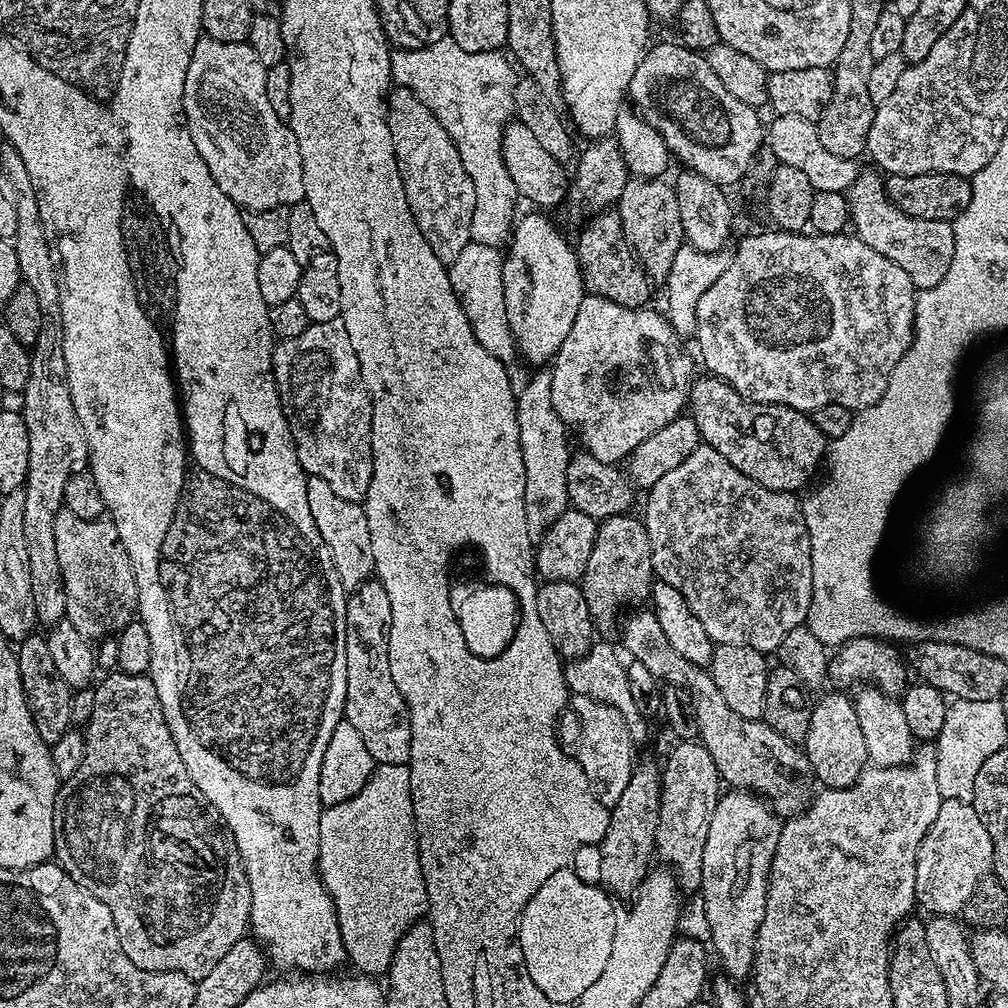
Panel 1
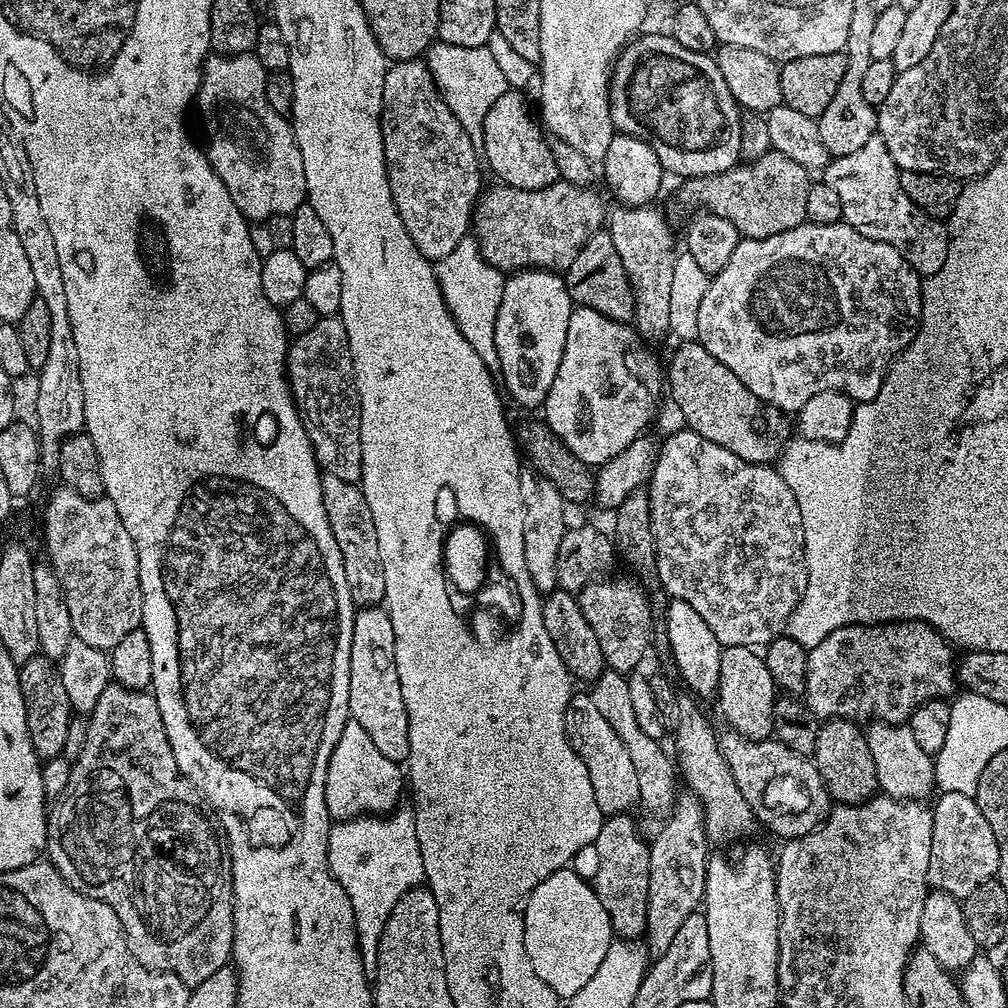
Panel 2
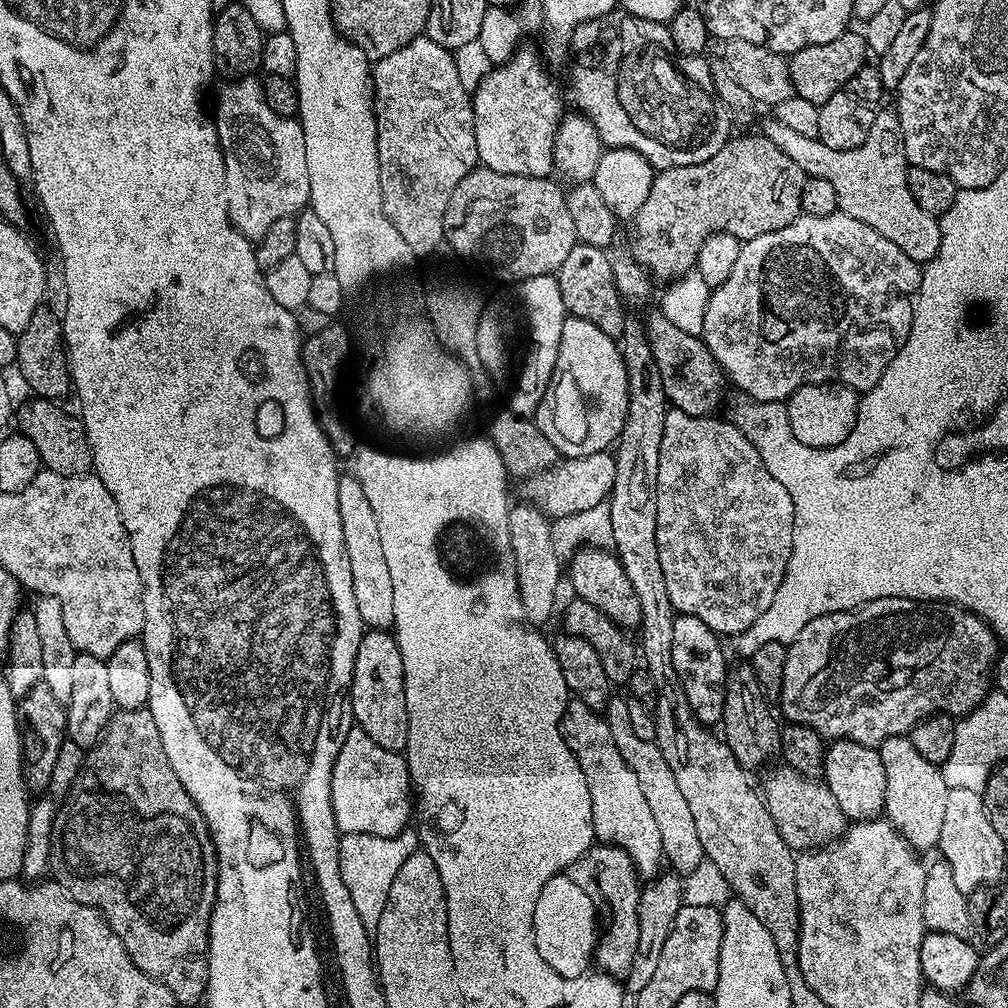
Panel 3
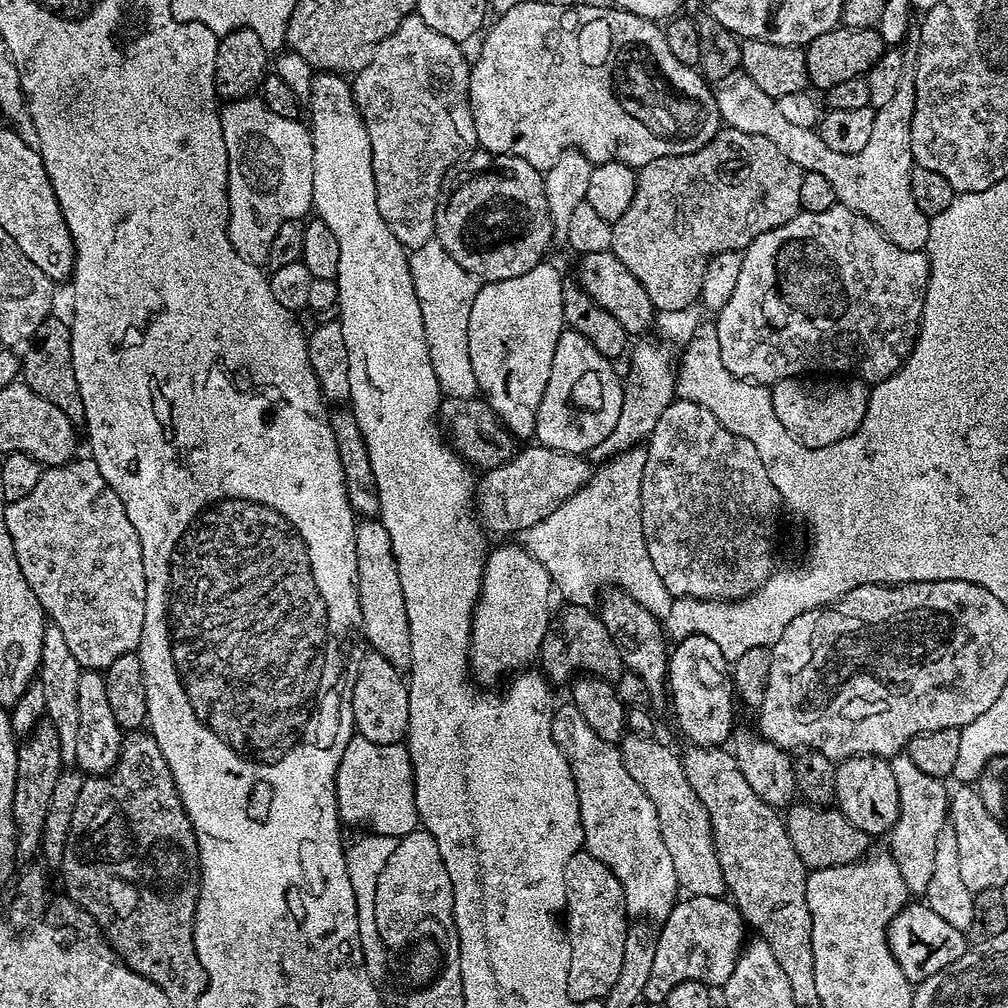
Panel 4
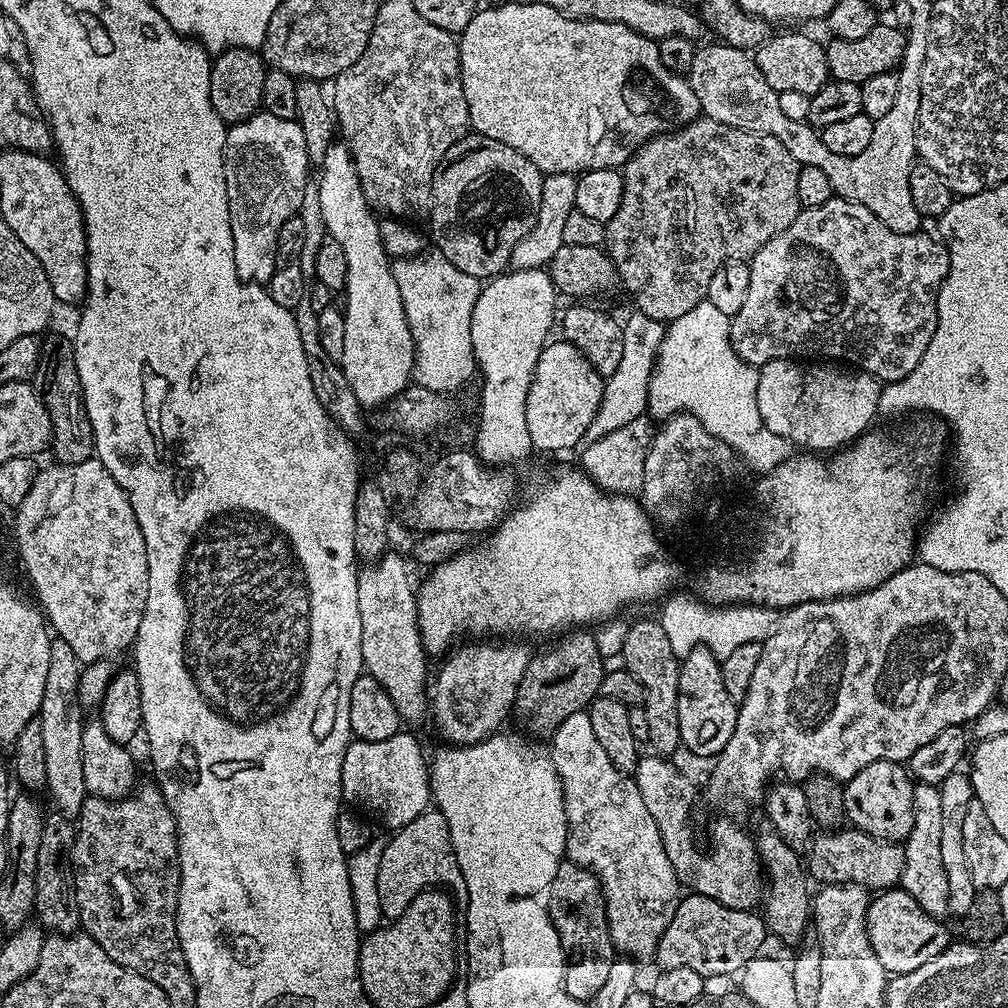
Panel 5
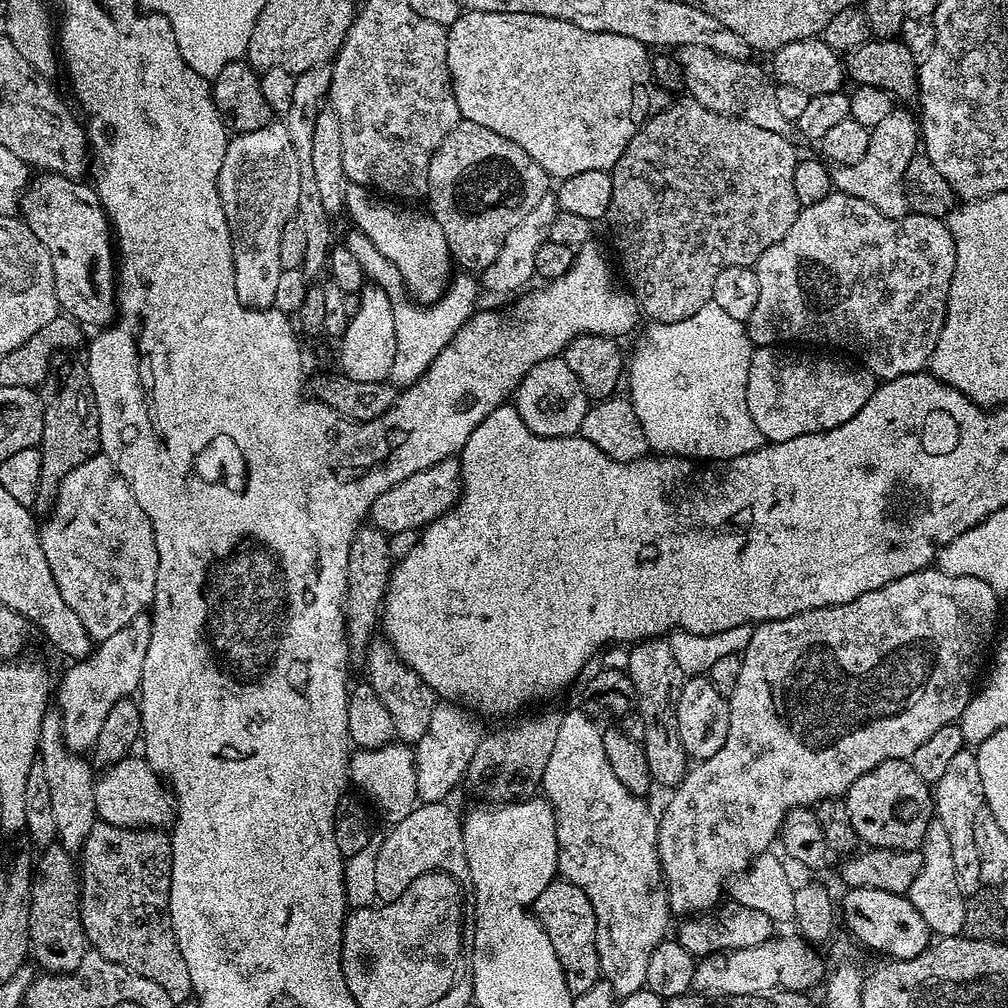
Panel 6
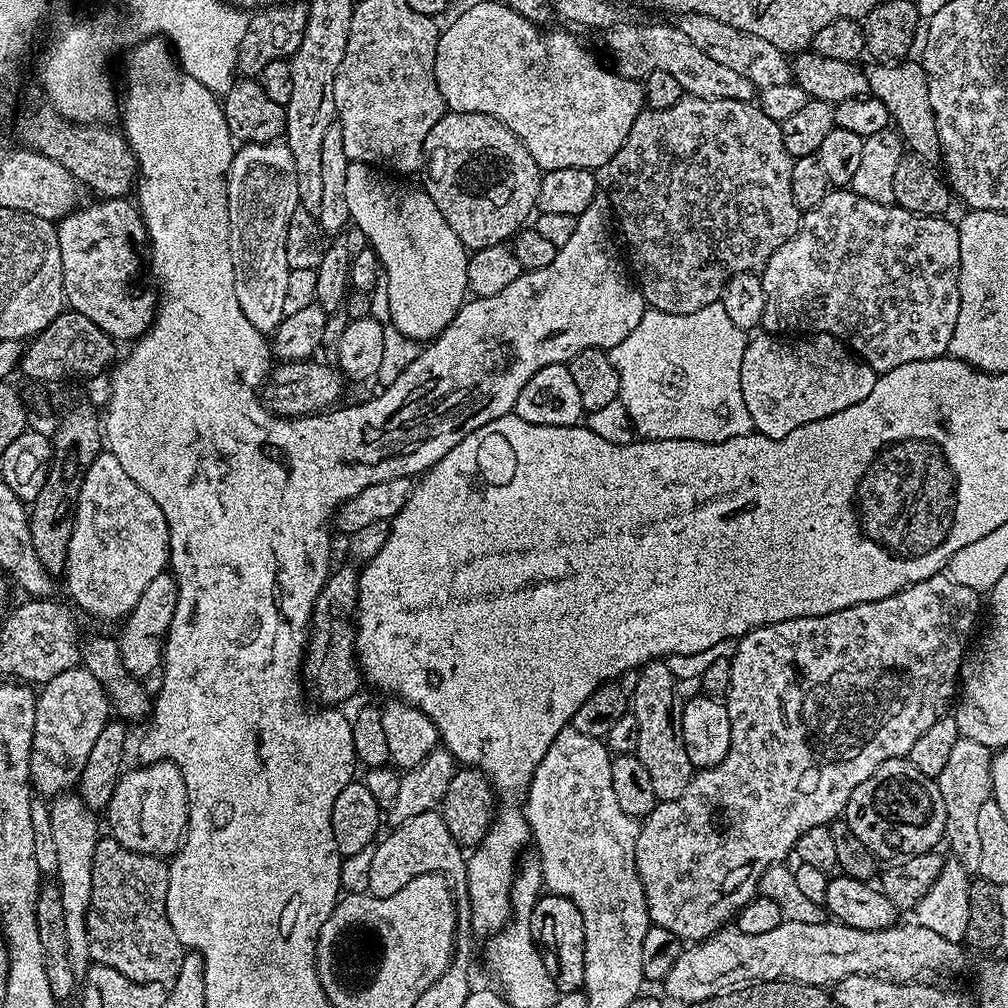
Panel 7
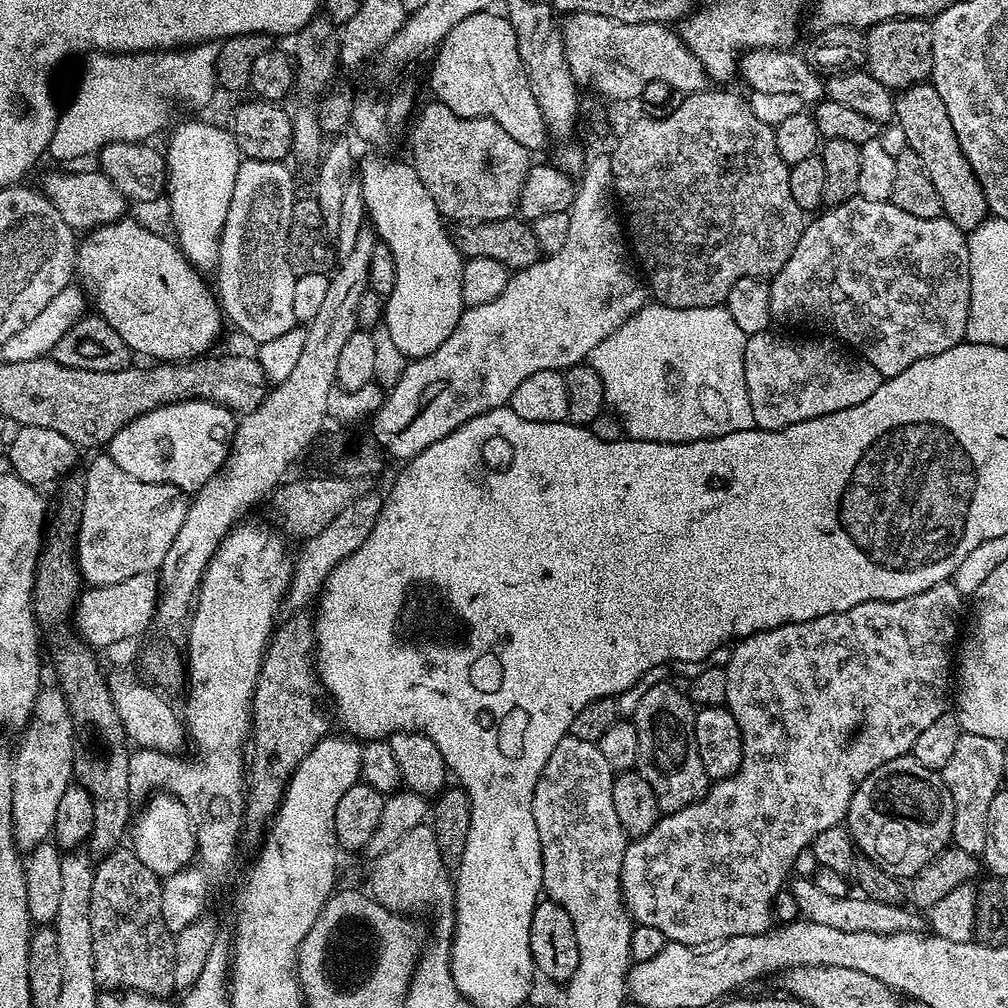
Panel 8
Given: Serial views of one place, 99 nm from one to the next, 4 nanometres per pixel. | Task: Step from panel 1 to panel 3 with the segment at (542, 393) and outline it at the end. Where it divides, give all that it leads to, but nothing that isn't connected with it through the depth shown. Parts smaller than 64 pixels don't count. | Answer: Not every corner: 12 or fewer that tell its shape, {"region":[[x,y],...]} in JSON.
{"region":[[509,507],[510,546],[529,625],[556,608],[562,559],[549,517]]}

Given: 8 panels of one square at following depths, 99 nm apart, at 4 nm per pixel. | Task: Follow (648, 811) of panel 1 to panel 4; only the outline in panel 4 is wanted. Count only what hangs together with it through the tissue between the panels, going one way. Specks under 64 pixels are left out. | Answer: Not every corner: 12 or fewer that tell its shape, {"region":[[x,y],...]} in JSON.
{"region":[[583,850],[566,862],[566,990],[603,1001],[622,974],[622,882]]}

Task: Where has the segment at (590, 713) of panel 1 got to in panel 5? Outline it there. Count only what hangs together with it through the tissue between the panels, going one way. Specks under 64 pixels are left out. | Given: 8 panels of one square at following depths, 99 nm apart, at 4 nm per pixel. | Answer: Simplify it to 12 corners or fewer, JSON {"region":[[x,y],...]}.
{"region":[[587,711],[552,733],[567,859],[617,953],[655,957],[682,885]]}

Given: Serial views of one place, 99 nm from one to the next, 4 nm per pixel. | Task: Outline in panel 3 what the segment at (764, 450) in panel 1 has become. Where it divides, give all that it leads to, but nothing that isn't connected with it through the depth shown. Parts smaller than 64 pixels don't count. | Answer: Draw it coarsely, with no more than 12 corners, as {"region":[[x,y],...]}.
{"region":[[659,310],[646,331],[669,405],[713,415],[726,377]]}

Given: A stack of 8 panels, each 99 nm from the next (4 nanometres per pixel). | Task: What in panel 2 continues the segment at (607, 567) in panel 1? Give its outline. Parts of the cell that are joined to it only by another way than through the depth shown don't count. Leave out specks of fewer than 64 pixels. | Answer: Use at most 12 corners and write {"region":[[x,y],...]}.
{"region":[[597,578],[576,596],[605,665],[641,667],[654,615],[641,581]]}

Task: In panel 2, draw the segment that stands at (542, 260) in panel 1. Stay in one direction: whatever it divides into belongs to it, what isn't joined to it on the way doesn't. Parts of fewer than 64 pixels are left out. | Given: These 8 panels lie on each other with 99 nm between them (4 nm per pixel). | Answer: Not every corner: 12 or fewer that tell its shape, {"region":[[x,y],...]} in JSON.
{"region":[[563,275],[504,282],[499,379],[524,408],[554,386],[574,305]]}

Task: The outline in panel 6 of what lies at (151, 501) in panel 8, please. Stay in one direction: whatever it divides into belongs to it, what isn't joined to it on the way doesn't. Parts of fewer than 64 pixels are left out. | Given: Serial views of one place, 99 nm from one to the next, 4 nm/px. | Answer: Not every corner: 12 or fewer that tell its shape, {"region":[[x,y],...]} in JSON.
{"region":[[110,458],[66,474],[39,525],[93,641],[154,598],[146,510]]}

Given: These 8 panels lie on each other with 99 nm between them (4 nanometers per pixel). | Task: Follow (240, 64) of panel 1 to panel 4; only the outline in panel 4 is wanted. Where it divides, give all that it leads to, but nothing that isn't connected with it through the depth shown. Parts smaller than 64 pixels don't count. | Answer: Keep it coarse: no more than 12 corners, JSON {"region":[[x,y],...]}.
{"region":[[255,95],[219,114],[228,237],[263,265],[313,211],[312,133]]}

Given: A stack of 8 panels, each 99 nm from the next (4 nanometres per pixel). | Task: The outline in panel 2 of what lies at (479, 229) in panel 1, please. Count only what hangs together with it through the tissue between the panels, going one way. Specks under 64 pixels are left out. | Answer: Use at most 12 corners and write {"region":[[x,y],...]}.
{"region":[[437,42],[426,63],[473,144],[510,88],[487,46]]}

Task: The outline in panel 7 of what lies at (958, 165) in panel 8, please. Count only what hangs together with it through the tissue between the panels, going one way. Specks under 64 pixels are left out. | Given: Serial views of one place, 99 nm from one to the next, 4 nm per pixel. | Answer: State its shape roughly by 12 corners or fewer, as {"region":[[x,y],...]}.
{"region":[[919,59],[872,62],[868,90],[909,153],[941,159]]}

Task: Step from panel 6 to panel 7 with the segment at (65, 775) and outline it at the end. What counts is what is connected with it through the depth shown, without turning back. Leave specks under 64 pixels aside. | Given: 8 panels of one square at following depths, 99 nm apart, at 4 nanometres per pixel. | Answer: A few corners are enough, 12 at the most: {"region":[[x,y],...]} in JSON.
{"region":[[75,791],[51,797],[72,972],[90,967],[86,914],[97,813]]}

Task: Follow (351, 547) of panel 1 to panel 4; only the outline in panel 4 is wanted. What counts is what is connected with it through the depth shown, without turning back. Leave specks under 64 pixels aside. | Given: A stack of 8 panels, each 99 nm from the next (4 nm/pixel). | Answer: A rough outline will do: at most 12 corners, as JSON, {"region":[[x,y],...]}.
{"region":[[386,526],[354,534],[364,639],[401,670],[412,659],[406,598]]}

